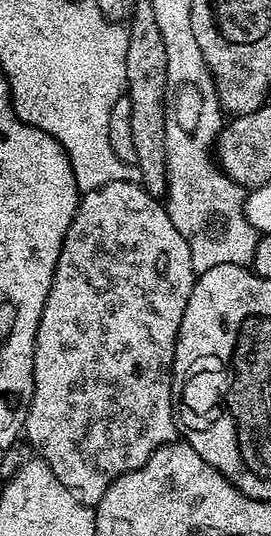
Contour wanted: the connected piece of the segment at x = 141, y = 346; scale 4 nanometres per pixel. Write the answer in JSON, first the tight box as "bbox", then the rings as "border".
{"bbox":[23,180,198,506],"border":[[[115,180],[106,186],[102,186],[98,190],[90,190],[83,193],[80,197],[80,205],[76,207],[74,218],[70,222],[70,230],[66,230],[66,238],[62,242],[62,250],[58,254],[58,266],[54,270],[54,282],[50,286],[50,294],[44,303],[42,310],[42,318],[38,322],[38,330],[36,331],[36,349],[34,350],[34,394],[32,401],[28,407],[28,417],[24,423],[23,435],[28,436],[30,443],[36,447],[35,455],[39,459],[44,460],[48,464],[50,470],[54,472],[56,478],[62,486],[72,491],[79,502],[95,506],[100,503],[102,494],[106,494],[106,490],[115,480],[122,474],[133,472],[142,467],[148,461],[150,454],[154,454],[154,450],[158,450],[163,444],[173,443],[178,436],[178,425],[176,423],[176,414],[172,402],[172,363],[174,362],[174,354],[176,353],[176,335],[180,332],[182,326],[182,314],[186,314],[186,302],[190,302],[190,294],[192,287],[196,284],[198,273],[194,270],[194,262],[190,262],[190,246],[186,246],[186,238],[182,238],[182,234],[178,234],[178,226],[174,226],[174,222],[170,222],[170,214],[167,207],[157,197],[151,196],[146,189],[139,183],[131,180]]]}

